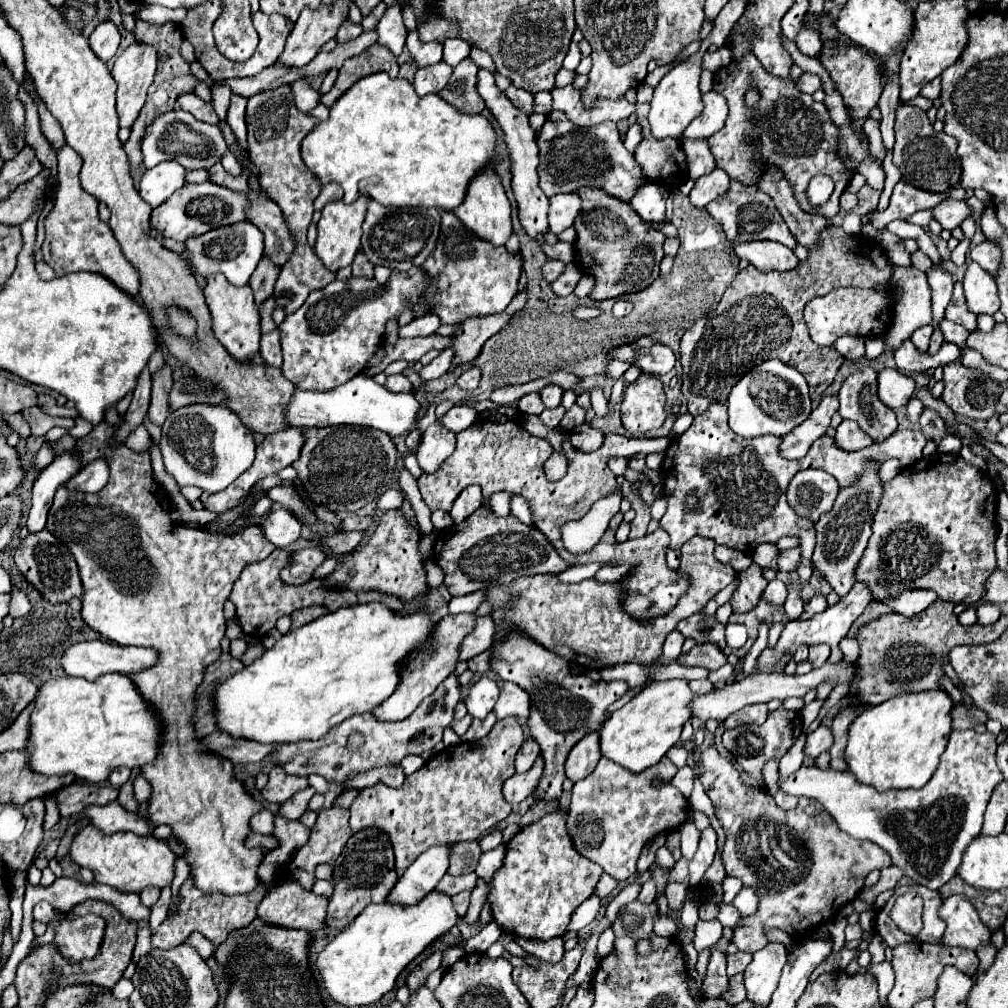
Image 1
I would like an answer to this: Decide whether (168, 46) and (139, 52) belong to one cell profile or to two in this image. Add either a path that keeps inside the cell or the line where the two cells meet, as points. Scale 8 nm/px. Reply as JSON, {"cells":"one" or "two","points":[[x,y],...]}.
{"cells":"two","points":[[131,130],[141,109],[145,106],[146,96],[149,87],[153,84],[158,67],[158,49],[155,46],[135,40]]}

